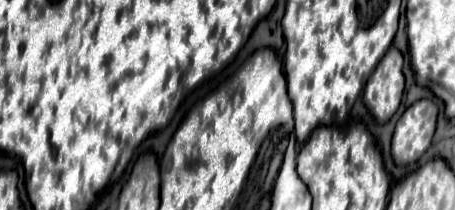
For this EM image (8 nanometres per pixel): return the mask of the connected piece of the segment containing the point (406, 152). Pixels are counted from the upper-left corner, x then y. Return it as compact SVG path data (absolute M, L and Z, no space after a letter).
M428 98L406 108L392 136L392 158L396 164L412 164L426 152L436 130L436 116L438 108Z

